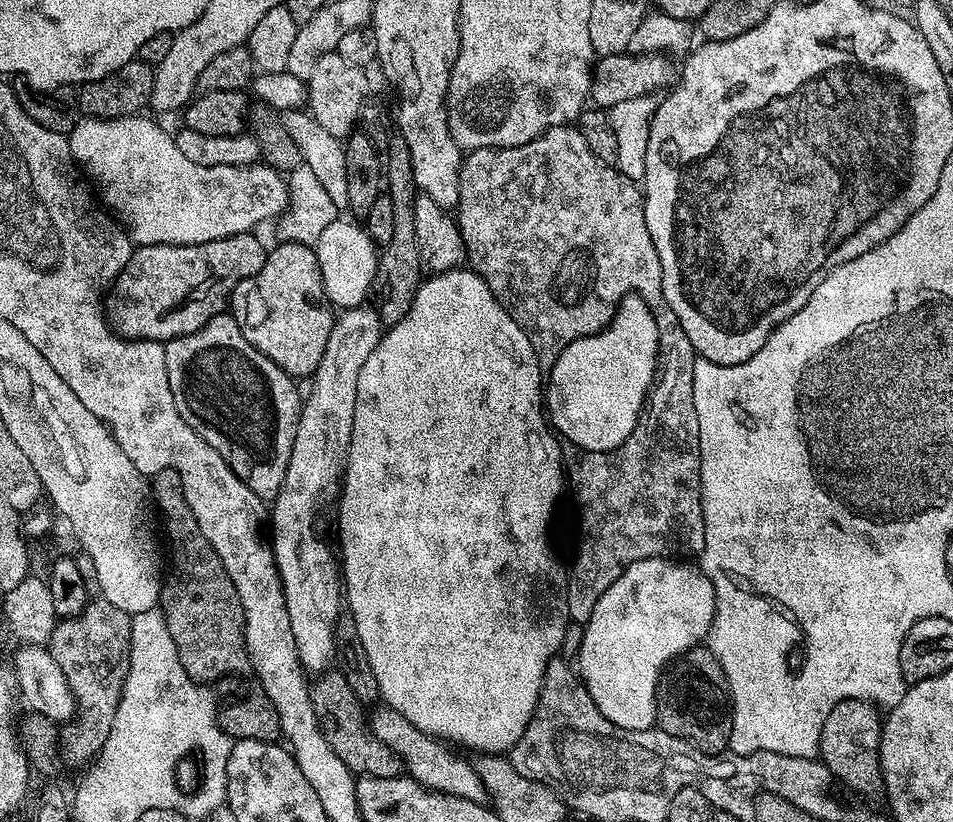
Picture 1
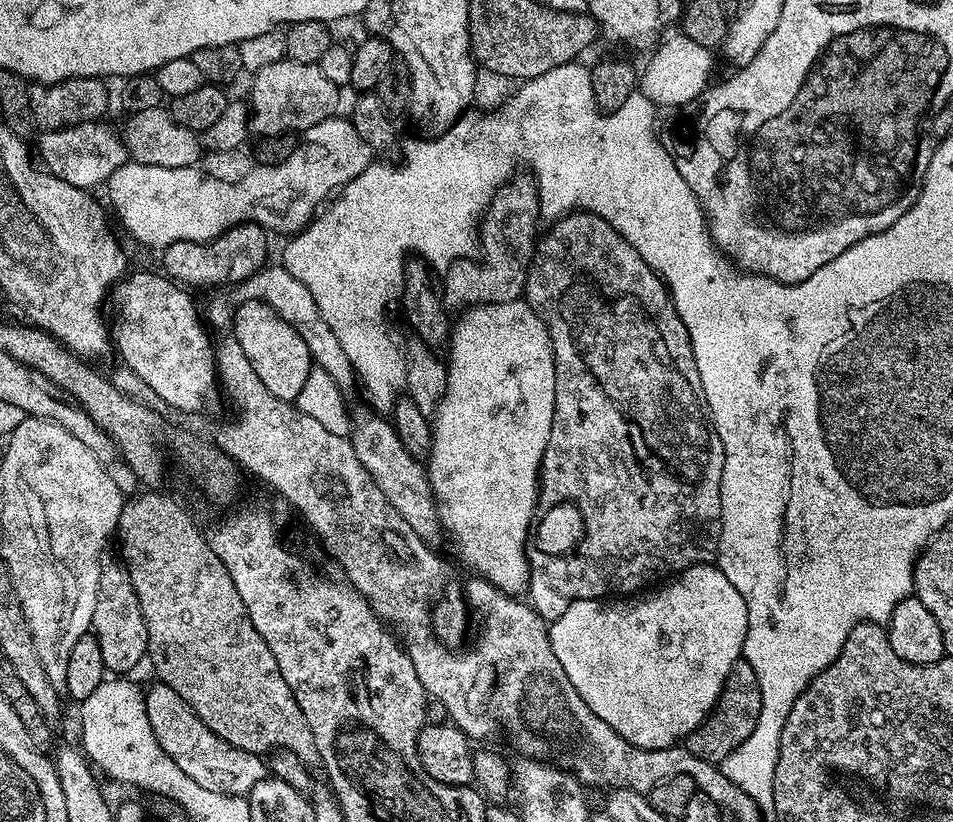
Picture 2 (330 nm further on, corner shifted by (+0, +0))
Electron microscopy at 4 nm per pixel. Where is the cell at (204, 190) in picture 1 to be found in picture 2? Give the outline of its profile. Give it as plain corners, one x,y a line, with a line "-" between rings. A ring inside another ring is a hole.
340,114
310,126
299,140
300,145
285,160
252,168
236,181
203,176
196,166
174,169
129,162
110,174
107,203
112,203
127,230
140,243
157,250
183,240
207,244
227,228
245,222
258,224
272,234
295,234
307,228
317,209
345,184
358,178
374,160
373,151
358,136
351,119
343,120

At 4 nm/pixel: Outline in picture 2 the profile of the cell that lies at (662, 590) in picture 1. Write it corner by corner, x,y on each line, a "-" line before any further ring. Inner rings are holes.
715,563
691,564
685,572
673,575
664,583
656,586
661,586
661,588
653,587
648,590
653,590
653,592
645,591
643,594
636,594
631,598
575,600
566,610
566,614
562,614
562,618
551,621
548,630
550,646
554,646
554,655
558,657
558,662
562,662
562,670
566,670
566,678
570,678
574,690
578,690
578,694
582,694
582,702
586,702
586,706
590,706
590,710
594,710
594,714
598,714
598,718
602,718
602,722
606,722
606,726
610,726
619,736
626,738
639,748
670,748
679,745
711,714
712,707
716,705
716,699
720,696
720,691
730,670
743,657
746,630
748,629
746,602
740,591
734,586
734,582
730,582
730,578
726,578
726,574
722,574
722,570

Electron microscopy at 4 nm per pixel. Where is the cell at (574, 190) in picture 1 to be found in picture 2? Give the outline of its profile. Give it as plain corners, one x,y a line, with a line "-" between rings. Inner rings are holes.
577,210
551,225
552,233
539,241
534,259
528,269
528,277
524,283
523,299
536,311
538,318
546,326
552,343
552,357
556,371
556,401
554,402
554,422
550,430
550,442
546,442
544,457
540,463
540,497
536,500
534,530
528,533
528,586
527,603
536,609
542,619
549,622
562,618
566,610
575,600
598,600
611,597
621,588
621,593
632,594
669,574
685,572
691,564
711,564
716,560
716,551
720,548
720,483
722,482
722,466
724,465
724,447
722,438
718,438
716,427
712,421
712,411
706,402
706,394
702,390
702,378
698,374
698,366
694,362
694,350
690,342
690,334
678,314
672,301
672,293
664,285
657,272
614,230
601,216
593,212
-
560,498
570,498
570,506
560,508
-
554,508
554,520
580,520
578,538
572,544
558,552
538,550
538,536
542,536
544,520

